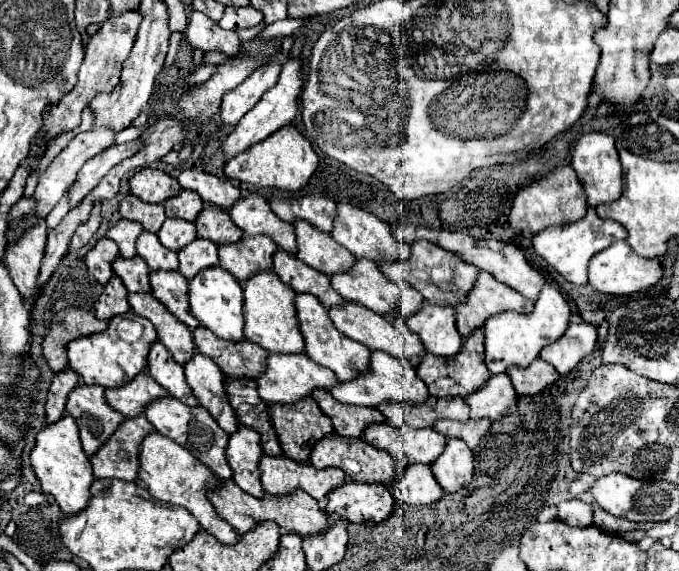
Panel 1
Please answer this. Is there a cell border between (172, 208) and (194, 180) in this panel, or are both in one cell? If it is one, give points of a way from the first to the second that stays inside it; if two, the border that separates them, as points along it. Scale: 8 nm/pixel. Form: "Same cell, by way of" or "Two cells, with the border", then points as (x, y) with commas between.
Two cells, with the border (182, 189), (196, 191), (196, 193), (200, 195), (200, 197), (203, 199), (203, 202)

